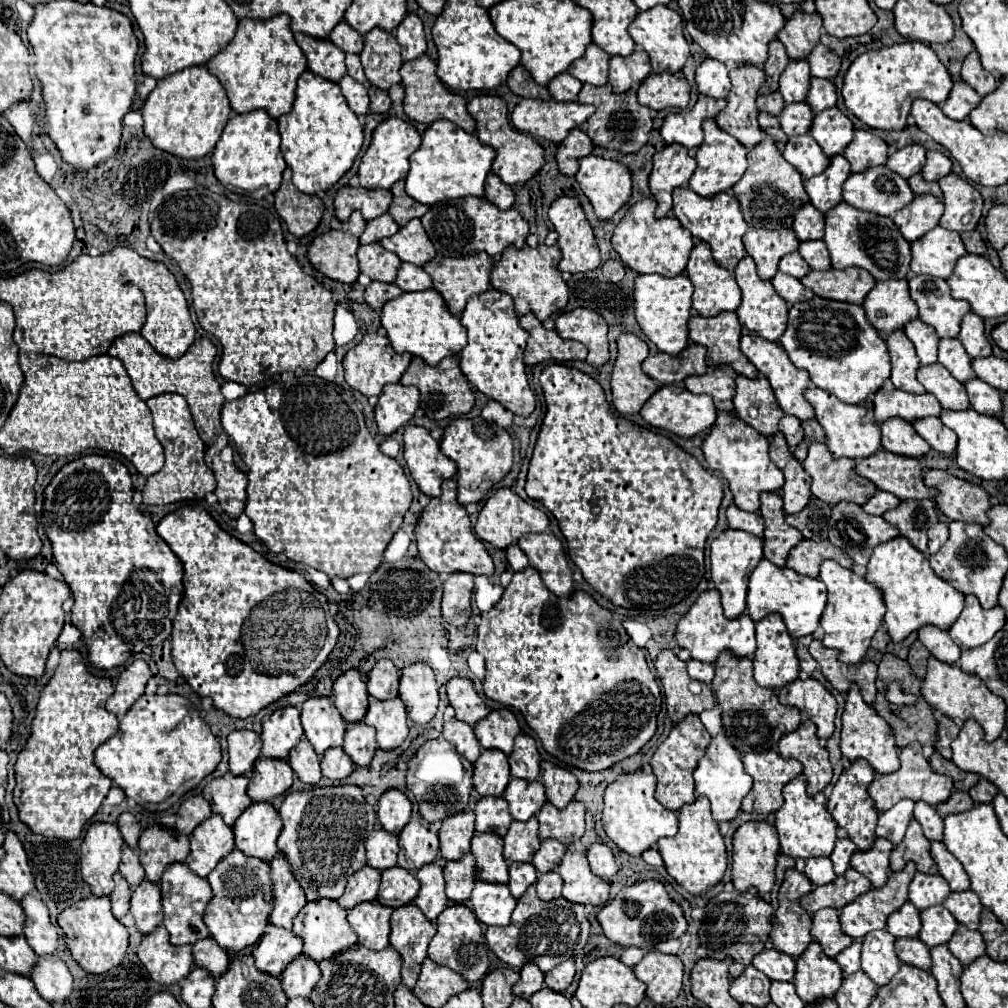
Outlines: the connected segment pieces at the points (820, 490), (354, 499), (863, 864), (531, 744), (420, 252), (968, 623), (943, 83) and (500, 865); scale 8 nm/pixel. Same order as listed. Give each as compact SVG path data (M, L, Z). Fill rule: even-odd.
M816 442L810 444L808 456L802 464L804 464L804 470L812 476L812 494L818 496L820 500L828 502L830 506L834 506L840 500L864 504L876 492L876 486L870 480L866 480L866 478L862 478L854 472L854 466L856 466L854 460L850 460L850 458L832 458L826 444L816 444Z
M304 372L302 376L292 376L286 382L276 382L264 390L254 390L246 392L242 398L236 398L232 402L224 402L222 408L222 428L228 436L228 444L234 448L234 464L246 472L248 476L248 500L246 500L246 516L254 524L254 534L258 536L260 542L268 546L270 552L284 552L290 560L302 562L310 568L326 572L330 578L332 576L342 576L348 578L356 572L374 572L380 564L382 552L386 550L388 542L392 540L394 532L402 526L404 514L410 508L412 502L412 492L410 492L410 482L406 478L404 468L390 456L382 454L374 436L366 428L362 408L352 400L352 394L340 388L338 384L330 384L322 378L318 378L314 372Z
M876 838L872 848L866 852L854 852L854 856L850 858L850 866L854 870L858 870L860 874L864 874L872 886L884 886L888 880L888 860L890 860L890 852L892 852L894 844L890 844L888 840Z
M518 734L508 762L510 762L512 776L524 778L524 780L536 780L538 778L538 762L540 762L536 740L528 734Z
M418 218L410 220L394 236L386 236L386 240L380 240L380 244L386 250L394 252L402 262L412 262L416 266L424 266L436 256L436 250Z
M966 596L966 606L958 620L950 626L948 634L956 646L968 650L988 642L1004 624L1006 616L1000 606L986 610L978 604L976 596Z
M902 42L860 54L844 76L842 98L846 108L870 128L902 130L914 98L940 104L948 98L952 78L934 50L922 42Z
M482 832L472 838L472 854L476 858L476 876L482 882L508 882L508 864L502 856L502 838Z

